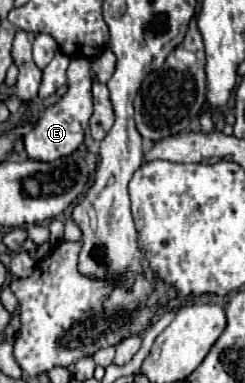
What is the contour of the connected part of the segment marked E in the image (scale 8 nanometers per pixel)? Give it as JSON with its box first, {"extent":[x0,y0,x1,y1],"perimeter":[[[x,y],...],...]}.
{"extent":[25,57,93,161],"perimeter":[[[81,57],[71,59],[67,69],[67,93],[55,105],[47,107],[33,123],[33,129],[25,135],[25,151],[31,159],[55,161],[59,157],[71,155],[83,143],[85,129],[89,127],[89,117],[93,113],[91,83],[93,83],[91,63]]]}

